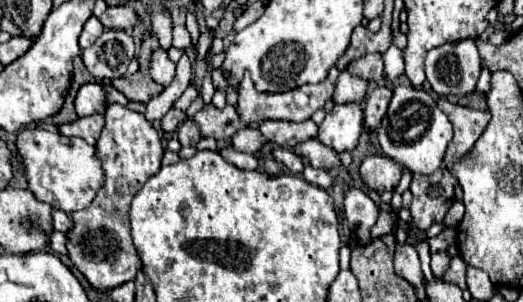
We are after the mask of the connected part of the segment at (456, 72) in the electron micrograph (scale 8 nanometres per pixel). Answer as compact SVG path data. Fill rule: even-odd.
M471 38L459 44L443 44L427 52L425 76L439 96L465 96L475 90L481 58Z

